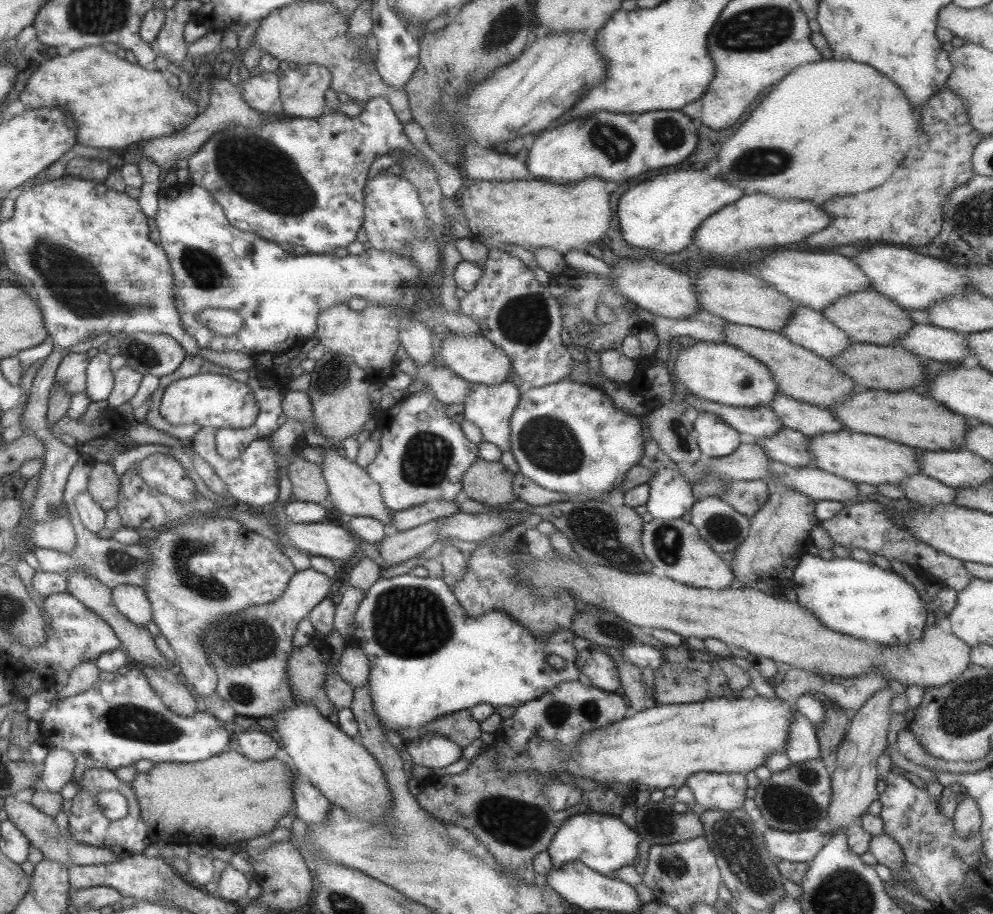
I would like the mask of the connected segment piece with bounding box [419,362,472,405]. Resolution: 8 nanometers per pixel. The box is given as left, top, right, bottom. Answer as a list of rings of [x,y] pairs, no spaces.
[[[432,362],[419,367],[419,378],[434,390],[434,396],[444,404],[464,404],[472,383],[454,374],[448,367],[432,365]]]

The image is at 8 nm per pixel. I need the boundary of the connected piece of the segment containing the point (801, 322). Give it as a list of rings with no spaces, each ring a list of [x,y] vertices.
[[[798,305],[781,331],[790,342],[799,344],[825,359],[832,359],[852,345],[840,328],[824,316],[823,311]]]

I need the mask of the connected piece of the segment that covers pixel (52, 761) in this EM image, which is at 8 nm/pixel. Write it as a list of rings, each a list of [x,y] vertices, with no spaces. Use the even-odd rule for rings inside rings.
[[[51,748],[41,768],[40,787],[48,792],[58,792],[73,780],[76,759],[66,748]]]

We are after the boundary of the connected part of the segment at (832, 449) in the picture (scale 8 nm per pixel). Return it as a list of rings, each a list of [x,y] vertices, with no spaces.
[[[846,428],[836,432],[812,435],[808,451],[814,460],[814,467],[858,483],[876,486],[884,483],[898,485],[906,477],[920,473],[918,454],[914,447],[881,436],[852,432]]]

